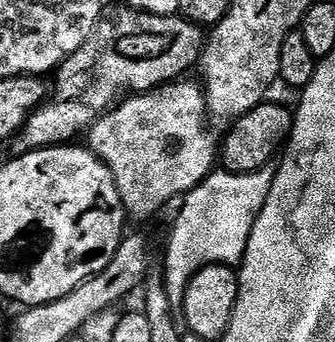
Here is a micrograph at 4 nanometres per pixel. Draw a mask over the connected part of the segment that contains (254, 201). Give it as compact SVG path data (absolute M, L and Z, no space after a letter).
M271 167L258 169L252 173L213 171L194 189L193 192L186 194L186 196L182 198L181 204L183 204L183 206L180 207L179 214L175 217L175 226L171 229L171 238L167 241L167 273L165 272L165 284L167 286L167 294L169 295L169 303L175 308L175 310L182 310L185 291L189 287L189 283L193 279L193 275L197 275L197 271L201 271L206 265L230 265L235 267L243 260L245 247L249 243L249 235L253 231L253 223L257 223L257 215L261 215L261 207L265 207L265 199L269 199L269 187L273 187L274 178L275 169Z

